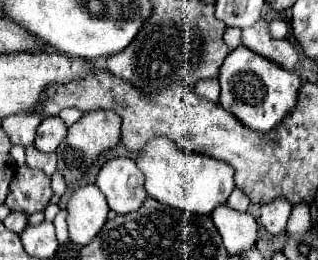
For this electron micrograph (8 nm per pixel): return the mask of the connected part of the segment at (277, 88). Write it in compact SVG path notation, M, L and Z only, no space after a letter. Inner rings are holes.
M239 45L227 55L219 73L219 83L219 103L239 121L243 121L243 125L255 131L271 131L271 127L275 127L295 107L295 99L301 87L301 79L297 73L281 69L279 65L253 53L245 45Z

